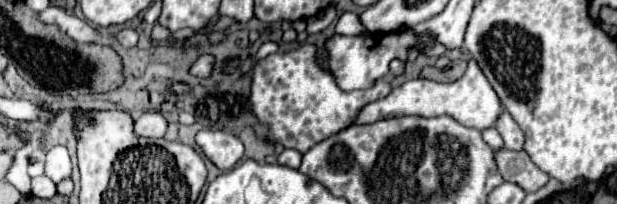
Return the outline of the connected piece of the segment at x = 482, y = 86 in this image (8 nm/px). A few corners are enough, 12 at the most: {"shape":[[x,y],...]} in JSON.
{"shape":[[470,61],[454,83],[406,81],[354,123],[450,115],[482,131],[500,113],[496,91]]}

